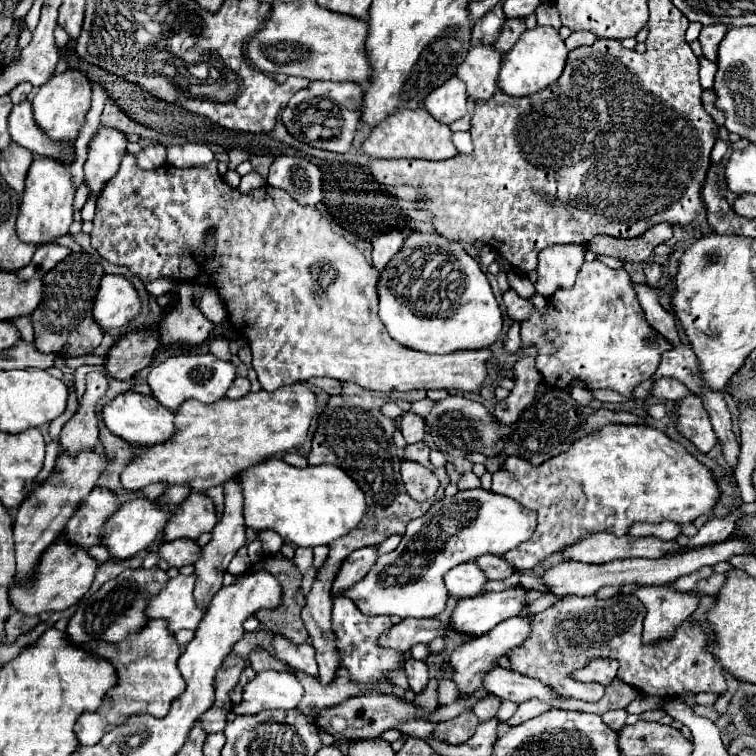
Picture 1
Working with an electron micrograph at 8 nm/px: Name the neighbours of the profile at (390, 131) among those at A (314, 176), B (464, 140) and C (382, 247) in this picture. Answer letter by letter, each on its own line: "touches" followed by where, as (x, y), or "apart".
A: apart
B: touches (453, 143)
C: apart

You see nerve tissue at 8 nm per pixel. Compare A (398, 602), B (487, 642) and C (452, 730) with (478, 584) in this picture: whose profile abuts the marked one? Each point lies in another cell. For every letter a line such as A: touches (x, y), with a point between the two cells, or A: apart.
A: touches (450, 570)
B: apart
C: apart

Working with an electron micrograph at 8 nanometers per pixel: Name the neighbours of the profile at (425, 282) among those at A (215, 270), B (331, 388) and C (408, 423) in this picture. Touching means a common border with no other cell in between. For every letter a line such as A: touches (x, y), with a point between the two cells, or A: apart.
A: touches (413, 347)
B: apart
C: apart

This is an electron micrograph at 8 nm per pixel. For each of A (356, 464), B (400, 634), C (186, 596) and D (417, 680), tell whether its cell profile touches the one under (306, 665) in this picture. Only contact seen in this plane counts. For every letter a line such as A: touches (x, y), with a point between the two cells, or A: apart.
A: touches (315, 656)
B: apart
C: apart
D: apart

